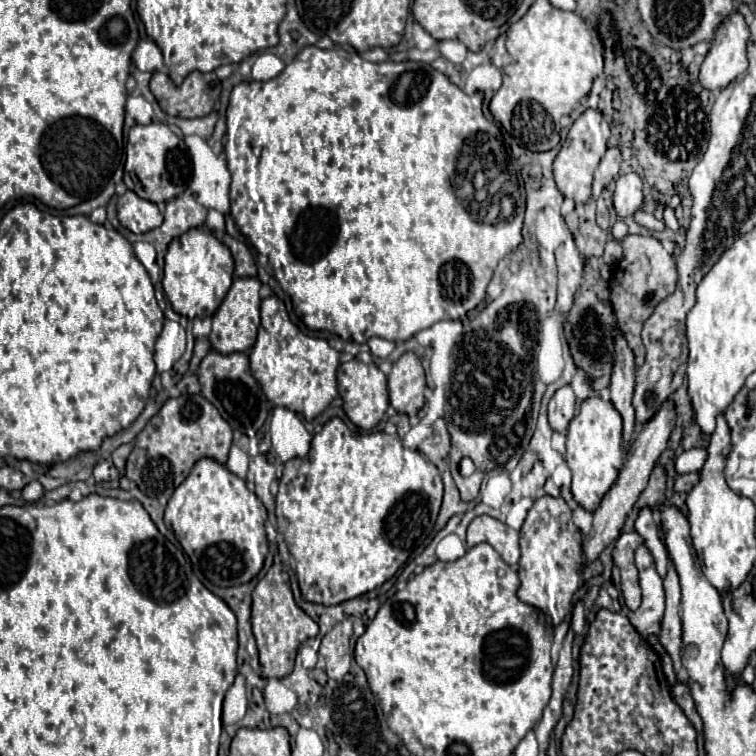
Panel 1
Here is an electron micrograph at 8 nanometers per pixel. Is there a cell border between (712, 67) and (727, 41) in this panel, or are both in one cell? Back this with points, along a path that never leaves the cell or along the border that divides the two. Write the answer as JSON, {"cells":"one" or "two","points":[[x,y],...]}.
{"cells":"one","points":[[711,65]]}

